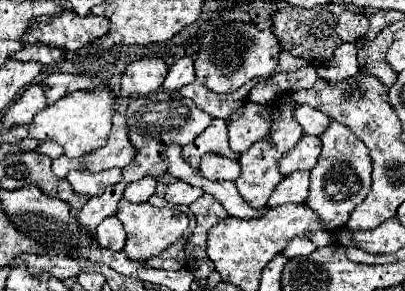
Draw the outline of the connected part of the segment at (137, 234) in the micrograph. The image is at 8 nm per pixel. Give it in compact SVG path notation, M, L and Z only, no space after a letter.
M125 199L119 201L119 221L123 223L123 227L127 231L127 237L129 237L129 241L125 243L123 251L127 253L129 259L139 261L139 263L143 263L149 257L159 255L163 249L167 249L171 243L175 243L183 235L187 225L189 225L187 215L177 211L177 209L169 209L169 207L157 209L157 207L149 205L149 203L131 205Z

